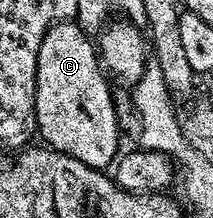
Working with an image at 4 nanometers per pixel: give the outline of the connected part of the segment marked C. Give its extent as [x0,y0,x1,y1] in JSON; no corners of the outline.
[36,19,122,169]

